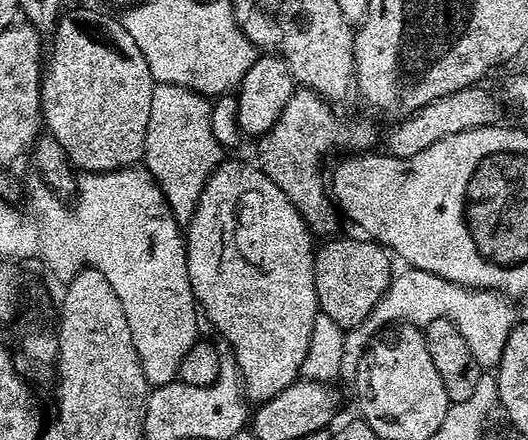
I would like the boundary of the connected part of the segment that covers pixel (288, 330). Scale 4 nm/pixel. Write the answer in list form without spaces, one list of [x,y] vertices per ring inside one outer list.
[[[225,158],[208,176],[192,218],[186,223],[188,276],[199,310],[216,326],[217,336],[229,343],[237,361],[249,404],[273,399],[297,382],[300,367],[310,349],[310,337],[318,314],[313,232],[308,230],[298,209],[270,181],[255,162],[239,163]]]

